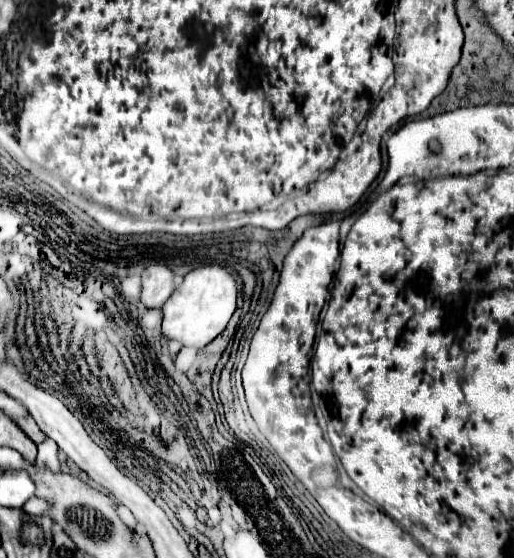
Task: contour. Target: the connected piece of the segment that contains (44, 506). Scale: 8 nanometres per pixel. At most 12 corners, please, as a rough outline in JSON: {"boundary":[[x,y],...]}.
{"boundary":[[37,497],[21,509],[33,517],[47,514],[51,506]]}

